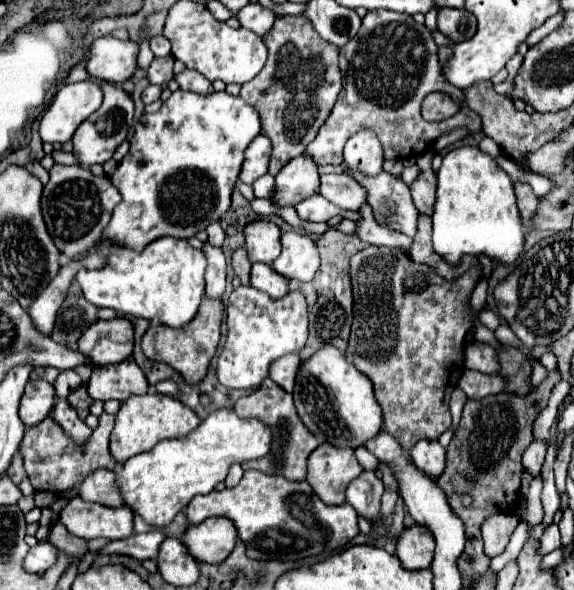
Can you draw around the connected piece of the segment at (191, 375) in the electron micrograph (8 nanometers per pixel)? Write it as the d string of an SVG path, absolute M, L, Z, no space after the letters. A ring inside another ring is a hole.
M203 297L201 307L197 311L197 315L187 323L187 327L161 327L161 325L151 325L141 341L143 353L149 359L157 359L163 361L167 365L171 365L173 369L177 369L187 383L197 383L205 377L207 367L211 357L215 355L215 349L219 345L219 327L221 327L221 319L223 319L223 301L221 299L209 299Z

